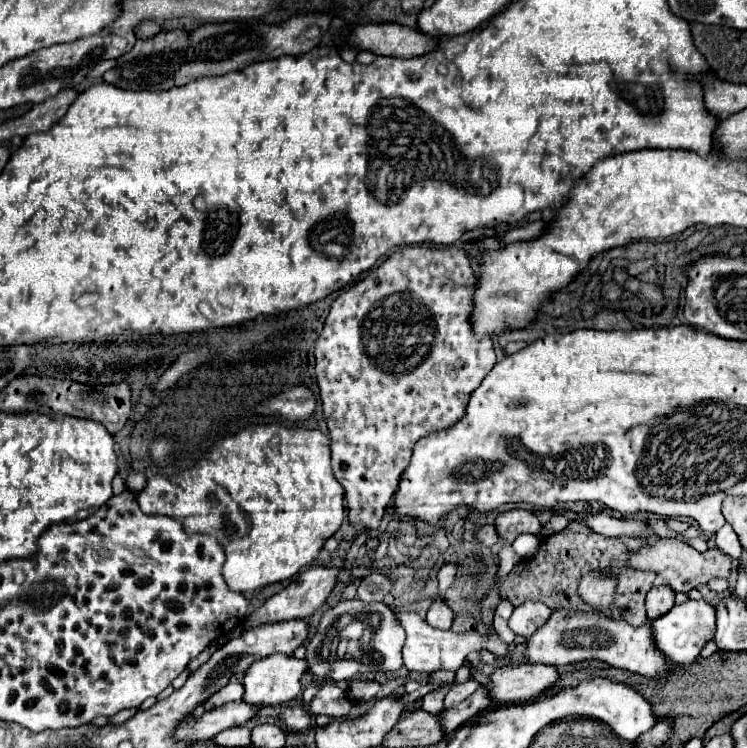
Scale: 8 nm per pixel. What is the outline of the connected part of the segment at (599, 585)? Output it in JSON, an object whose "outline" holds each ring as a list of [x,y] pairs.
{"outline":[[[592,572],[590,576],[586,574],[582,578],[580,594],[582,594],[584,602],[588,602],[590,606],[606,608],[614,600],[614,586],[616,586],[616,582],[612,582],[608,576],[604,576],[604,572]]]}

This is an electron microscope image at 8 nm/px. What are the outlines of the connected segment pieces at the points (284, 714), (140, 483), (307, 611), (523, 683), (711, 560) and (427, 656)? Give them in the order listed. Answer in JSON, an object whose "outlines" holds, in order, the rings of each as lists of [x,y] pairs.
{"outlines":[[[[282,708],[280,710],[280,720],[284,722],[286,728],[292,730],[306,730],[310,726],[310,718],[302,708]]],[[[130,472],[130,474],[124,478],[124,486],[126,486],[130,492],[138,494],[138,492],[142,492],[144,486],[146,486],[146,476],[144,476],[142,472]]],[[[310,566],[306,572],[298,574],[296,580],[290,586],[286,586],[282,592],[274,594],[270,600],[266,600],[266,604],[260,610],[250,614],[248,622],[246,622],[246,628],[258,626],[258,624],[266,624],[266,622],[280,622],[280,620],[294,620],[294,618],[312,616],[326,602],[326,598],[330,596],[338,574],[340,574],[340,570],[336,570],[336,568]]],[[[546,664],[498,666],[486,684],[486,692],[496,702],[528,702],[538,698],[558,680],[558,670]]],[[[664,538],[648,548],[642,548],[638,552],[630,554],[630,564],[638,570],[654,570],[658,576],[664,576],[664,582],[670,584],[676,592],[690,592],[692,588],[706,586],[712,578],[728,578],[730,568],[728,568],[728,556],[722,554],[720,550],[708,550],[708,552],[698,552],[692,546],[688,546],[682,540],[674,538]]],[[[402,610],[398,614],[398,624],[406,632],[406,642],[402,646],[402,656],[404,656],[404,666],[408,672],[424,672],[432,674],[438,670],[458,670],[470,652],[478,649],[487,650],[496,658],[503,658],[507,654],[507,644],[502,642],[496,631],[486,633],[473,629],[466,633],[458,634],[452,630],[438,630],[432,628],[418,612],[414,610]]]]}

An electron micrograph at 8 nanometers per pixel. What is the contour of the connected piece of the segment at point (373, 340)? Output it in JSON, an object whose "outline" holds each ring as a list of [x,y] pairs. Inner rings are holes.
{"outline":[[[406,246],[400,248],[396,252],[392,252],[376,270],[370,270],[368,276],[360,282],[356,282],[354,286],[350,286],[348,290],[344,290],[332,304],[330,314],[326,318],[324,330],[316,342],[316,382],[320,388],[320,400],[322,400],[322,416],[328,424],[330,430],[330,438],[332,438],[332,470],[336,480],[344,486],[346,490],[346,502],[350,506],[348,510],[348,518],[350,518],[350,526],[354,528],[378,528],[380,520],[384,516],[384,510],[388,508],[402,472],[408,468],[410,464],[410,456],[412,450],[416,446],[416,442],[436,430],[448,428],[454,422],[458,422],[464,416],[466,404],[470,400],[470,394],[478,388],[478,384],[486,378],[486,374],[492,370],[492,366],[496,364],[496,354],[492,348],[492,340],[484,338],[484,340],[476,340],[472,334],[472,324],[470,324],[470,312],[472,312],[472,294],[474,294],[474,270],[472,270],[472,262],[468,258],[468,254],[460,248],[448,246],[448,248],[418,248],[418,246]]]}

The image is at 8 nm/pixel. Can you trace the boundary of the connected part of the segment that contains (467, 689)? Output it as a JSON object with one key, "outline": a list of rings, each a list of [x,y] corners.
{"outline":[[[468,680],[468,682],[462,682],[462,684],[452,684],[450,690],[446,692],[446,698],[444,698],[444,706],[446,708],[452,708],[456,704],[460,704],[464,698],[468,698],[480,684],[474,682],[474,680]]]}

